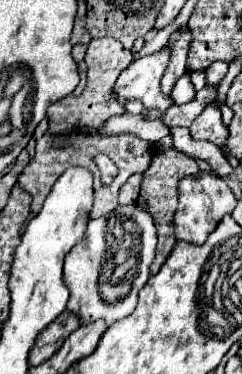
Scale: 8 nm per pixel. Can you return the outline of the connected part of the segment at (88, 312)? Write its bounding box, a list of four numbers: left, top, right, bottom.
[64,217,138,325]

